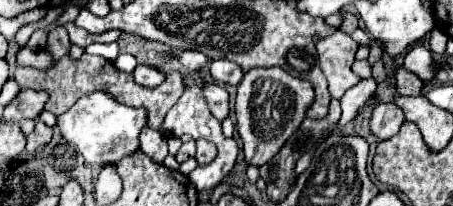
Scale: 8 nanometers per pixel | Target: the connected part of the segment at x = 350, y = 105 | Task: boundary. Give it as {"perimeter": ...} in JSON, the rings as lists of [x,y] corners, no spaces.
{"perimeter":[[[370,77],[370,79],[362,79],[358,85],[354,85],[350,91],[344,93],[344,97],[340,99],[342,117],[340,117],[339,126],[356,117],[358,109],[376,93],[376,87],[378,87],[378,83],[374,81],[374,77]]]}

